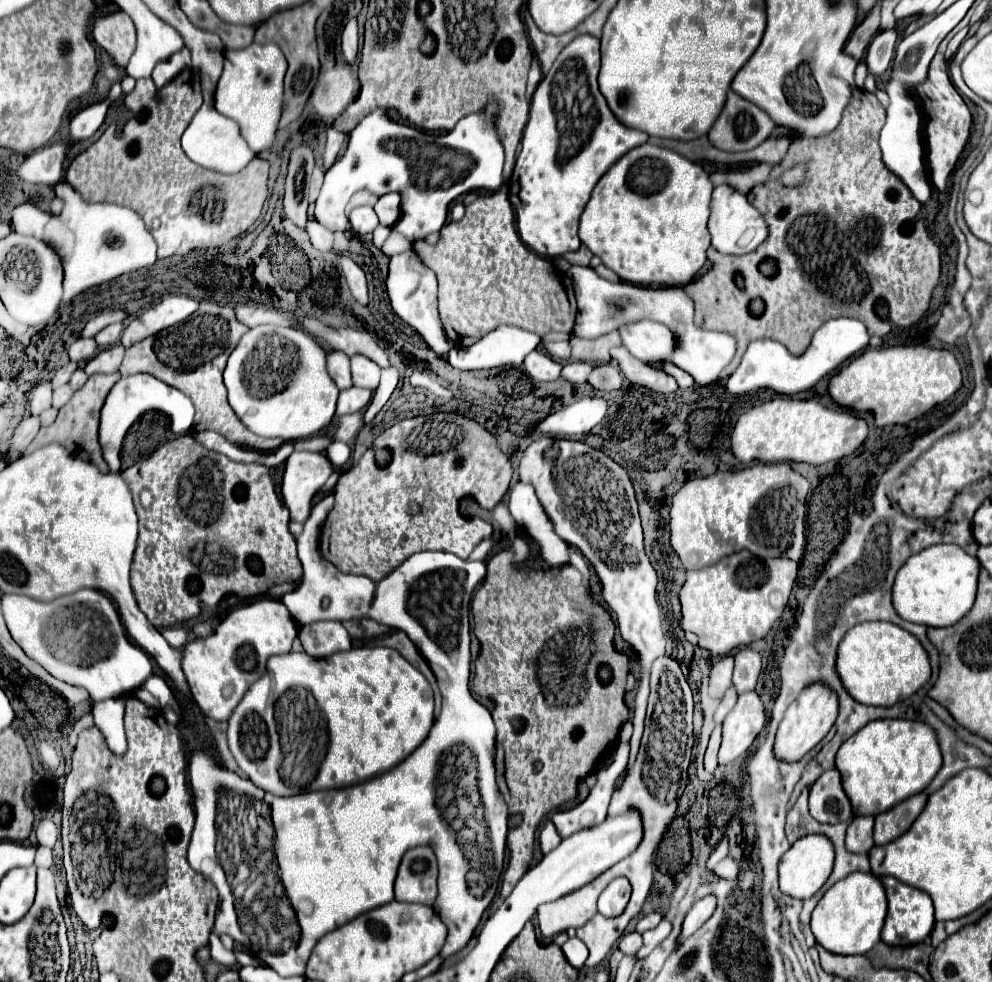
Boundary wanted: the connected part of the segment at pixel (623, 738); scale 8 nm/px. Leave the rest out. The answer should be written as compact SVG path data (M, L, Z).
M631 723L623 725L623 729L621 729L621 733L619 733L617 751L615 751L615 755L613 755L611 763L609 763L607 767L603 767L601 771L597 771L597 783L593 785L593 789L591 789L589 797L587 797L581 805L577 805L575 809L569 809L569 811L557 811L557 813L553 813L553 815L551 815L551 821L555 823L555 827L557 827L557 831L559 831L559 835L561 835L561 837L569 837L569 835L573 835L573 833L577 833L577 831L591 829L591 827L599 825L601 821L605 821L605 817L607 817L607 807L609 807L609 799L611 799L611 795L613 795L613 791L615 791L615 783L617 783L617 779L621 777L621 773L625 771L625 765L627 765L631 729L633 729L633 727L631 727Z

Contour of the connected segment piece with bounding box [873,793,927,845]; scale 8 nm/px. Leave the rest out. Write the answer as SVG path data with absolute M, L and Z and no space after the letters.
M919 793L919 795L909 797L903 803L895 805L887 813L877 815L875 829L873 829L875 845L885 845L889 841L895 841L899 835L903 835L911 827L911 823L919 817L919 813L923 811L925 801L927 801L927 795Z

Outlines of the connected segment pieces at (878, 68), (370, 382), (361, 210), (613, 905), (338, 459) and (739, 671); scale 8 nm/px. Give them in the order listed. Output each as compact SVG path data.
M891 29L891 31L883 31L883 33L877 33L875 39L871 41L871 45L867 47L867 57L865 57L865 63L869 67L869 75L883 75L889 65L891 65L891 59L895 55L895 43L897 43L897 31Z
M353 355L351 357L351 373L353 373L355 387L363 387L363 389L371 389L371 391L377 389L381 369L371 359L367 359L363 355Z
M357 207L349 215L349 223L355 233L373 233L379 225L379 219L373 213L373 207Z
M617 877L601 893L601 897L605 897L603 899L605 905L609 905L609 907L599 907L599 903L597 903L599 913L605 915L605 917L617 917L617 915L621 915L625 905L627 905L627 901L629 901L629 895L631 895L629 881L625 877Z
M333 441L329 447L327 447L327 459L331 461L333 467L343 467L347 463L347 459L351 457L351 447L343 441Z
M741 647L735 653L735 671L733 671L733 685L737 693L753 691L761 673L761 655L751 647Z

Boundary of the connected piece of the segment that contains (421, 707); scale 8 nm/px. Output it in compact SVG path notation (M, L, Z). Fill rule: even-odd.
M355 647L345 653L335 653L327 659L313 659L307 653L289 653L271 657L267 661L265 675L255 681L241 703L235 707L233 715L229 717L227 727L227 741L229 749L239 765L239 769L257 785L273 795L295 795L295 789L289 789L279 781L279 733L277 723L273 717L275 701L289 689L307 689L313 693L319 713L327 717L327 757L323 757L323 767L319 769L315 781L307 787L309 791L319 789L339 789L349 787L355 783L363 783L369 777L389 771L397 763L401 763L413 749L421 745L433 725L433 691L429 681L415 669L407 659L403 659L395 649L389 647Z

